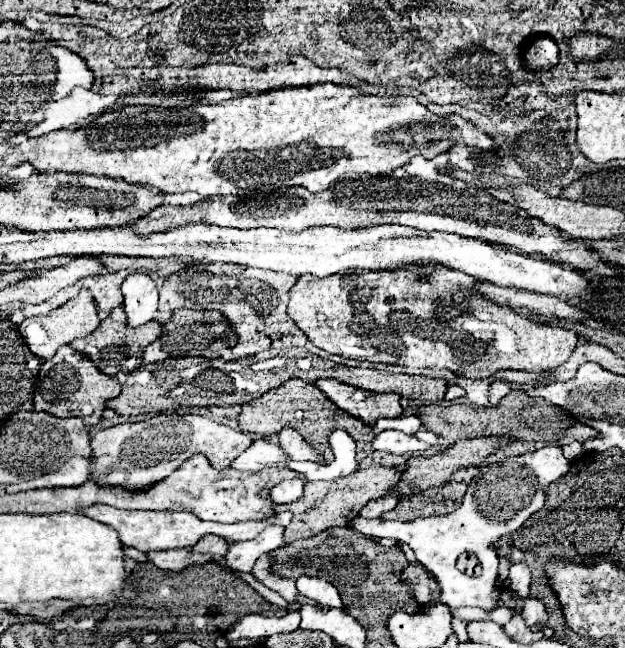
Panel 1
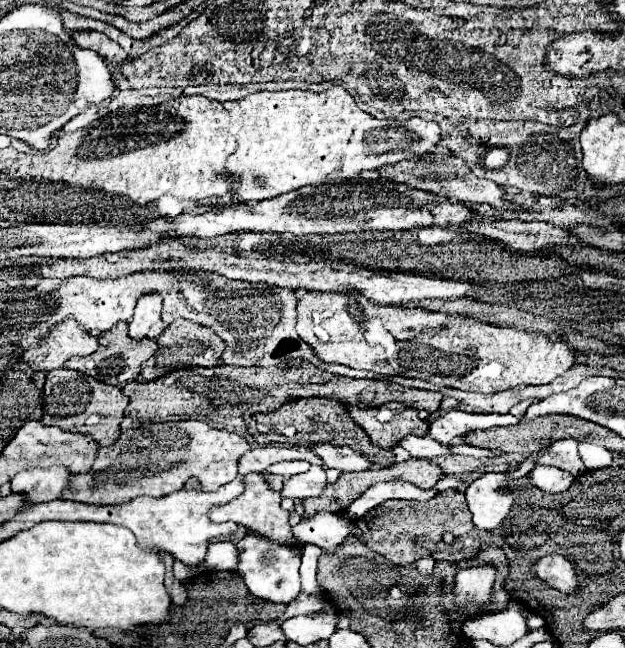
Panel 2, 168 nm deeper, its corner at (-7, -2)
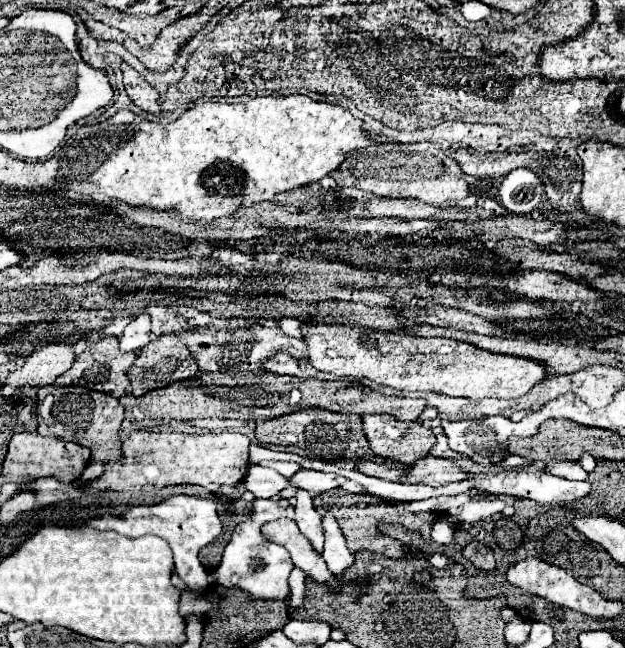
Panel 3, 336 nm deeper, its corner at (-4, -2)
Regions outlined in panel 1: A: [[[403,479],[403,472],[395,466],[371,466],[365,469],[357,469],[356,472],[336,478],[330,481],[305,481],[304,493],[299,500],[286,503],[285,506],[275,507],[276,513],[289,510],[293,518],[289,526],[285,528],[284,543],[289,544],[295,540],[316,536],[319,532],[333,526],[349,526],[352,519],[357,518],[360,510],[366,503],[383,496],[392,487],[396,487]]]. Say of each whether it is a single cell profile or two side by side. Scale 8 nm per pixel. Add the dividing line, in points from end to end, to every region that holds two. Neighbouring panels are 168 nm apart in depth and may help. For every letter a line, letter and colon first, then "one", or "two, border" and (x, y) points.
A: one

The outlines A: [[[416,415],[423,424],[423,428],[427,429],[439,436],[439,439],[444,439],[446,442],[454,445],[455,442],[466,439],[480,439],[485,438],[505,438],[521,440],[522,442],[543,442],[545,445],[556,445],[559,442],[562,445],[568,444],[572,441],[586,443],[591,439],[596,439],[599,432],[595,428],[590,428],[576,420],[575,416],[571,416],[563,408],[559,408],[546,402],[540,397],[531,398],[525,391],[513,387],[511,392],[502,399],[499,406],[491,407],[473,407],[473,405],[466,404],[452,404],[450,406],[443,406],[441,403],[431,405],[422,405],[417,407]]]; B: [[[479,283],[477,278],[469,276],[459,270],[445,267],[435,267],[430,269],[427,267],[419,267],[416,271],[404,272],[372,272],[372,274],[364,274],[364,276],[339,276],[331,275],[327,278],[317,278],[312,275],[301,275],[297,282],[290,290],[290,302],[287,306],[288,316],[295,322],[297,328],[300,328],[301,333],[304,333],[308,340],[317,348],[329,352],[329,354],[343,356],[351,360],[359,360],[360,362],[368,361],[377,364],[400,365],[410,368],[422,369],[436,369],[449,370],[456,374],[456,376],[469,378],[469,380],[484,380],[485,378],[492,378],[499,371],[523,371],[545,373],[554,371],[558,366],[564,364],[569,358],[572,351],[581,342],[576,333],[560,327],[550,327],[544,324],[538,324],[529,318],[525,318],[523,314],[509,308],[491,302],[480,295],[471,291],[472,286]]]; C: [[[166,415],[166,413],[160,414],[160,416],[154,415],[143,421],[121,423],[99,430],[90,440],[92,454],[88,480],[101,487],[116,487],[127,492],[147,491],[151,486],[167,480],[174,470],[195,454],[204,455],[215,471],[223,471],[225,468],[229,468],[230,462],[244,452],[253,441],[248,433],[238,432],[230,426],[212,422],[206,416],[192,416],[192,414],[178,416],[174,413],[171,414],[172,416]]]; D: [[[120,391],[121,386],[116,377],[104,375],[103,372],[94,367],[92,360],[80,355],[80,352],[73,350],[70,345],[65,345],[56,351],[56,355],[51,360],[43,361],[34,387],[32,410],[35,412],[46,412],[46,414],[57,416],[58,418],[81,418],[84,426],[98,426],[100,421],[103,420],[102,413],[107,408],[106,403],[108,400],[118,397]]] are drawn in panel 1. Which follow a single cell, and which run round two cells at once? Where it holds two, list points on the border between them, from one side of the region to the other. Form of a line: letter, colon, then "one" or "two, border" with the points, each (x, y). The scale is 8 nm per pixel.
A: one
B: one
C: one
D: one

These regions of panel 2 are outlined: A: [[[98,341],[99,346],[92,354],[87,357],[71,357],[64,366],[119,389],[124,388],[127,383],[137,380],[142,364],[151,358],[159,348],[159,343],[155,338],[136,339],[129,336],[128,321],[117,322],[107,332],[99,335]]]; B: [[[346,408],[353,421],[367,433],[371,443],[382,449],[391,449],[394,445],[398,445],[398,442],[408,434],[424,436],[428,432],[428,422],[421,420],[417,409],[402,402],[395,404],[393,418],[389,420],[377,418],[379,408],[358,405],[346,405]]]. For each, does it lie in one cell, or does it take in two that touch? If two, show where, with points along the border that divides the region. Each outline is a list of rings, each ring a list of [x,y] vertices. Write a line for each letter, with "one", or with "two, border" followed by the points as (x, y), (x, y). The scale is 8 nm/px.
A: one
B: one

